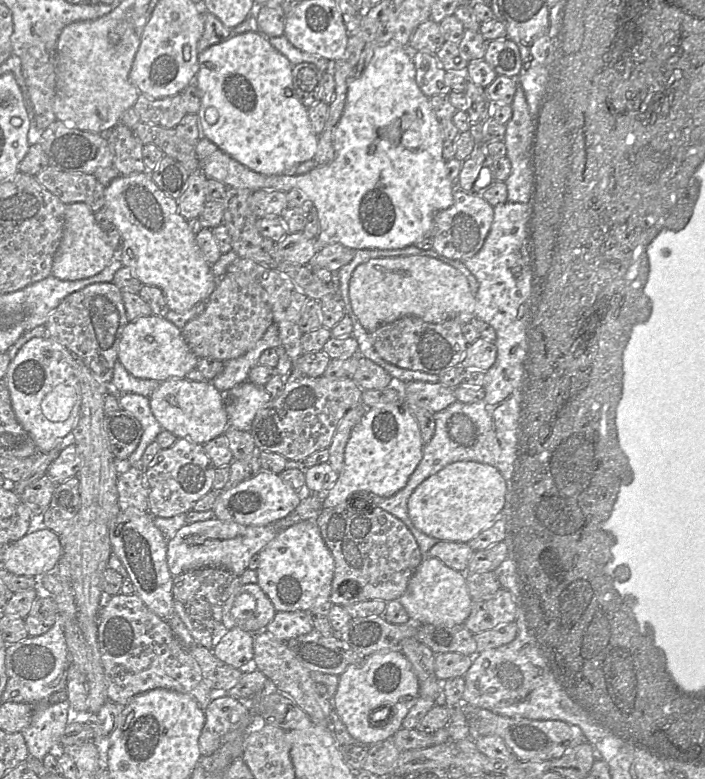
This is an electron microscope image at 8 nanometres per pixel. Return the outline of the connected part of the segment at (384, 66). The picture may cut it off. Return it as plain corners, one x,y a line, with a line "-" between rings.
386,44
375,49
372,59
369,61
359,78
357,78
348,89
346,104
341,119
334,132
334,160
322,166
317,166
310,172
303,175
294,175
295,169
288,171
287,174
263,175
252,171
246,166
240,164
216,144
205,137
201,137
195,146
196,156
199,162
199,169
205,174
207,179
215,179
226,187
249,189
251,191
284,191
300,189
304,191
312,201
313,208
316,210
320,222
320,234
318,240
323,245
339,243
353,250
361,249
402,249
414,245
414,243
424,234
429,233
434,216
441,210
449,208
454,203
454,190
457,187
447,175
446,161
442,156
442,135
439,127
439,120
435,116
430,105
429,98
426,97
416,83
416,69
411,57
405,50
406,46
399,44

